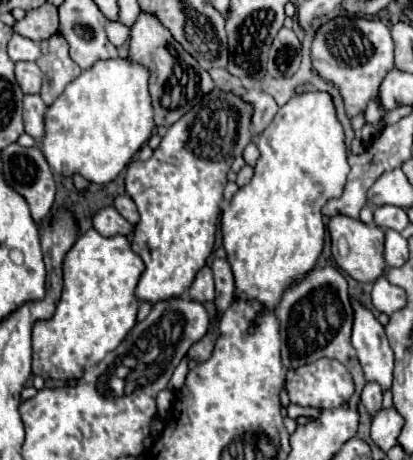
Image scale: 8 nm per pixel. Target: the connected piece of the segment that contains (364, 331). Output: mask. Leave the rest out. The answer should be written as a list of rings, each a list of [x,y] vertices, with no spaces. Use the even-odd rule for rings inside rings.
[[[350,297],[350,303],[354,309],[352,347],[358,353],[366,381],[376,381],[382,385],[382,389],[388,389],[392,385],[394,353],[388,345],[384,327],[374,317],[374,313],[362,307],[356,299]]]

